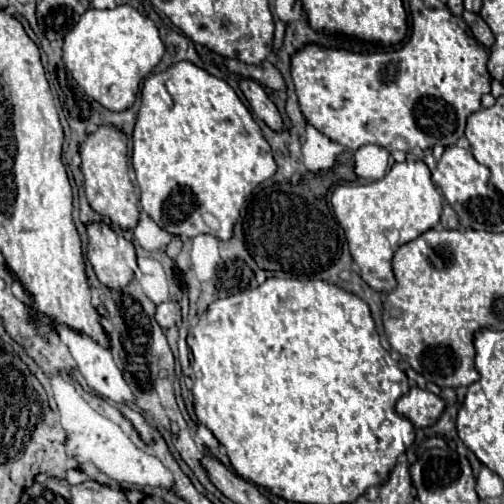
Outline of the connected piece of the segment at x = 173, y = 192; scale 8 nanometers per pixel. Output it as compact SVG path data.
M190 61L174 63L166 71L146 77L132 143L132 168L140 189L142 211L162 229L180 237L210 233L228 241L246 197L258 183L276 173L270 145L234 89Z

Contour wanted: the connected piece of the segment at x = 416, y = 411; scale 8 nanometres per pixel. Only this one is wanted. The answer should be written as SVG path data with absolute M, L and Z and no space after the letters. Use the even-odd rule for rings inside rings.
M412 387L410 393L406 393L396 403L398 415L412 421L414 427L430 427L438 421L438 417L444 411L444 401L420 387Z

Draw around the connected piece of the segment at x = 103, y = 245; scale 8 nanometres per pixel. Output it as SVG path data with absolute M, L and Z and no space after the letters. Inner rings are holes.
M92 221L88 231L88 261L96 277L110 289L122 289L134 277L132 263L136 259L134 245L114 233L106 223Z

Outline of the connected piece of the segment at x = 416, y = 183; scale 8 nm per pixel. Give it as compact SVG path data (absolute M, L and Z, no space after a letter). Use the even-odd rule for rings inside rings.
M404 161L404 163L394 163L389 166L386 177L376 181L360 179L356 175L356 181L350 182L350 185L338 185L332 191L332 209L334 215L340 223L340 227L346 233L348 247L352 253L352 259L360 267L360 277L376 291L390 293L396 287L396 277L392 273L392 257L396 253L396 247L414 241L420 237L424 231L438 227L440 225L440 213L442 213L442 195L436 189L436 185L430 179L430 169L426 167L424 161Z

